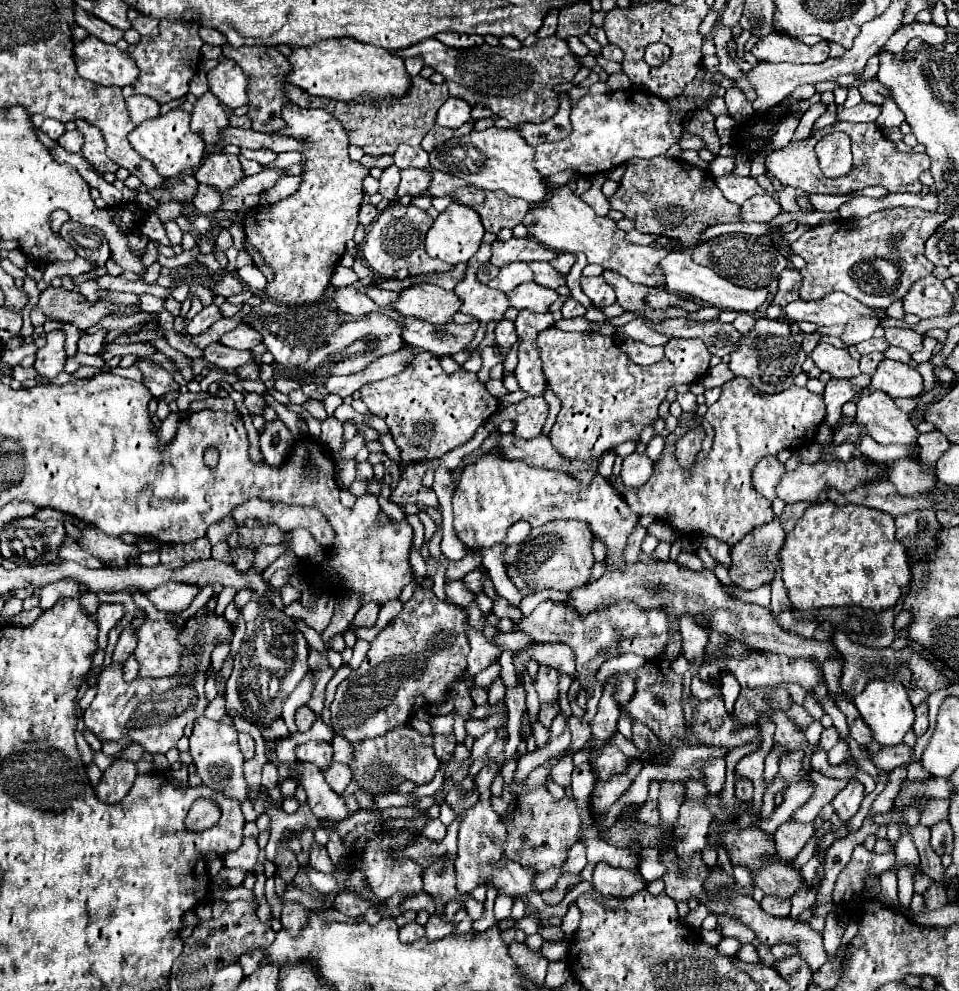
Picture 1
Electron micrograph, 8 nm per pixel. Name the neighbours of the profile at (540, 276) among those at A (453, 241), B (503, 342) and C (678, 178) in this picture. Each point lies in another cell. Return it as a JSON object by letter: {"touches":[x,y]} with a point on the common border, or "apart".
{"A":"apart","B":"apart","C":"apart"}

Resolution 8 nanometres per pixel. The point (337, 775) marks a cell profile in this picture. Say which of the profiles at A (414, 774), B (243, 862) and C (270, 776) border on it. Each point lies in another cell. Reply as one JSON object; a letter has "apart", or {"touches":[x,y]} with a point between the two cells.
{"A":{"touches":[350,770]},"B":"apart","C":"apart"}

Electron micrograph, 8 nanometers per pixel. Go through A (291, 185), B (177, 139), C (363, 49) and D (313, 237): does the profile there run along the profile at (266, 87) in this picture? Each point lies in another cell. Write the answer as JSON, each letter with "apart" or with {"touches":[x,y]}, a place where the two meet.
{"A":"apart","B":"apart","C":{"touches":[290,69]},"D":{"touches":[282,118]}}

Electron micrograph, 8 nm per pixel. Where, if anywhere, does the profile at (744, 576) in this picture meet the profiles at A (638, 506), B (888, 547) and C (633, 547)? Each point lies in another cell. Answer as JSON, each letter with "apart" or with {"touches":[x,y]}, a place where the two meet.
{"A":{"touches":[752,530]},"B":{"touches":[781,548]},"C":"apart"}

